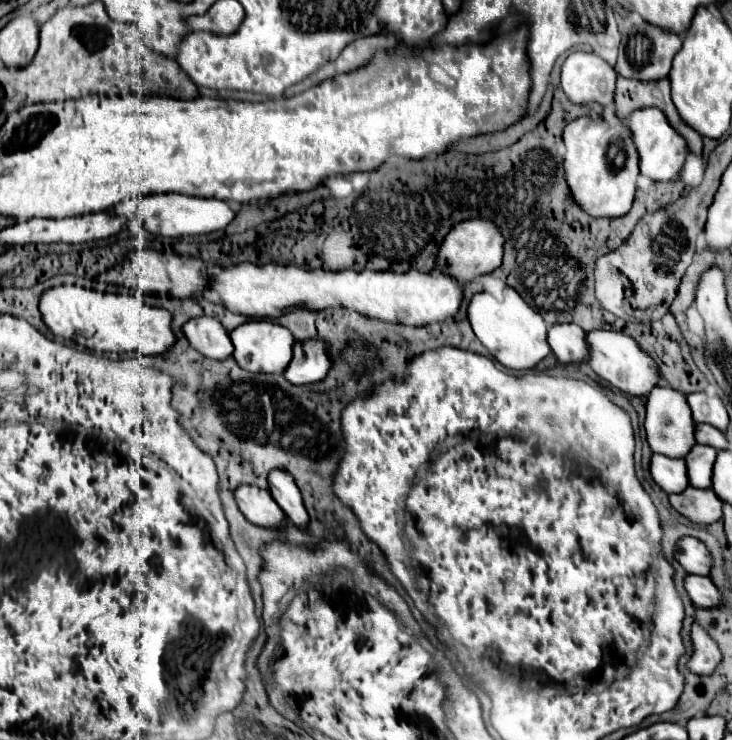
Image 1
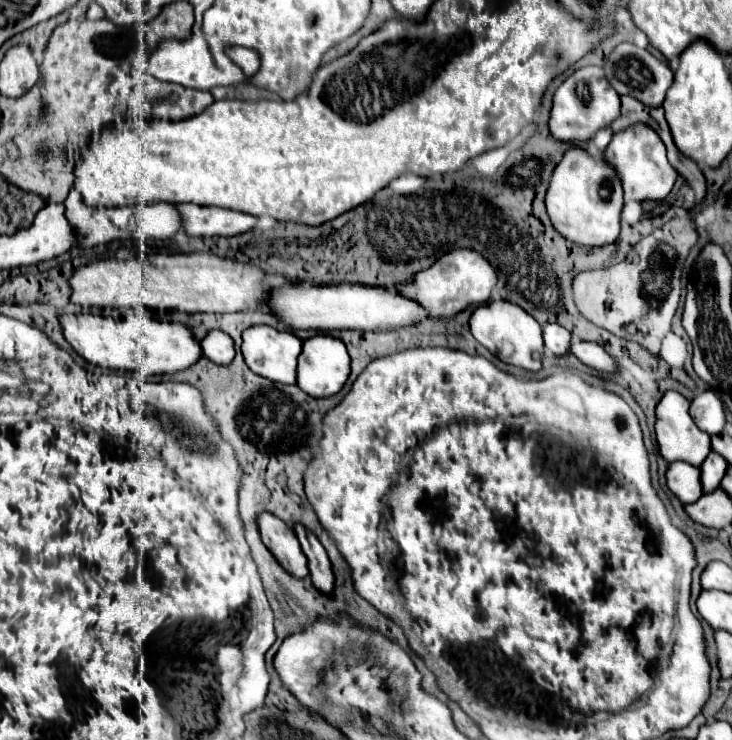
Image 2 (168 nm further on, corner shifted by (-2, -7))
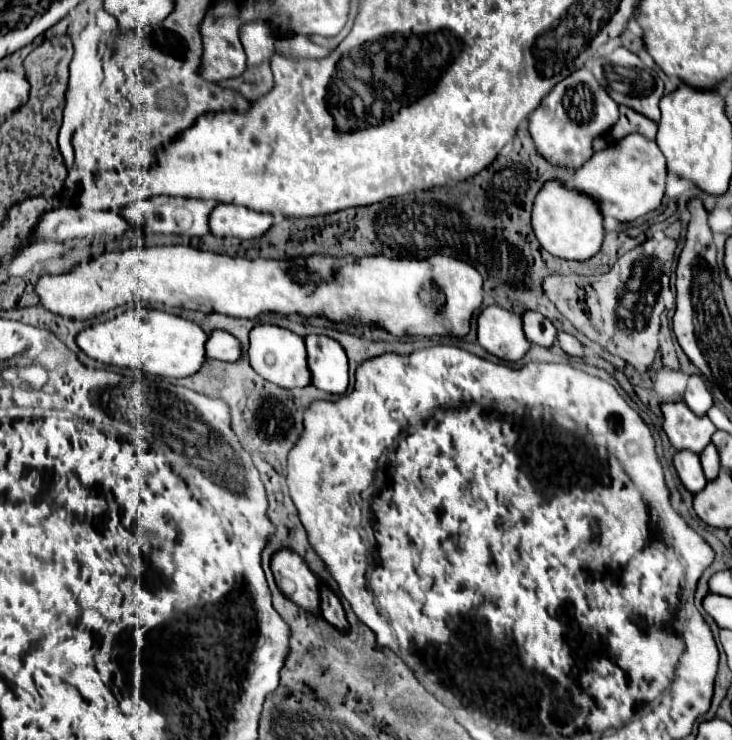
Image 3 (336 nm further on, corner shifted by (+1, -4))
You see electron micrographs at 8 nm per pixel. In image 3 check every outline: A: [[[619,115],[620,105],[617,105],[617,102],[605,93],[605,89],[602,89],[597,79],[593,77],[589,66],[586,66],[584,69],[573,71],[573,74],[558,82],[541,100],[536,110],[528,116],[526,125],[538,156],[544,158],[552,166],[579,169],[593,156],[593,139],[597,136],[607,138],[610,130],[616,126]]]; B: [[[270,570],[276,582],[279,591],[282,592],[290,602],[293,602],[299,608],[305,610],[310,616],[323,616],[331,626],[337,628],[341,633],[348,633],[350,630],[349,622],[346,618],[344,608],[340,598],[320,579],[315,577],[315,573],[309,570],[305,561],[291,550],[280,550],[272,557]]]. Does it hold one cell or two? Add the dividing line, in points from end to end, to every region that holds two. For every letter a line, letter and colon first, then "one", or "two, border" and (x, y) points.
A: one
B: two, border (321, 582), (319, 584), (319, 606), (321, 613)

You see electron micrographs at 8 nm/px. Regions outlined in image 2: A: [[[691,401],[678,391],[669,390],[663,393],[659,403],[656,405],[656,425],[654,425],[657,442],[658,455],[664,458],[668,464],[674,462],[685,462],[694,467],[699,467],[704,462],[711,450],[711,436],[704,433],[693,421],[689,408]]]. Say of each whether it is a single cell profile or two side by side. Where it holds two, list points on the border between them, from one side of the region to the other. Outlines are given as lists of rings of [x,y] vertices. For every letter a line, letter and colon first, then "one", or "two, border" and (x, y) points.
A: one

